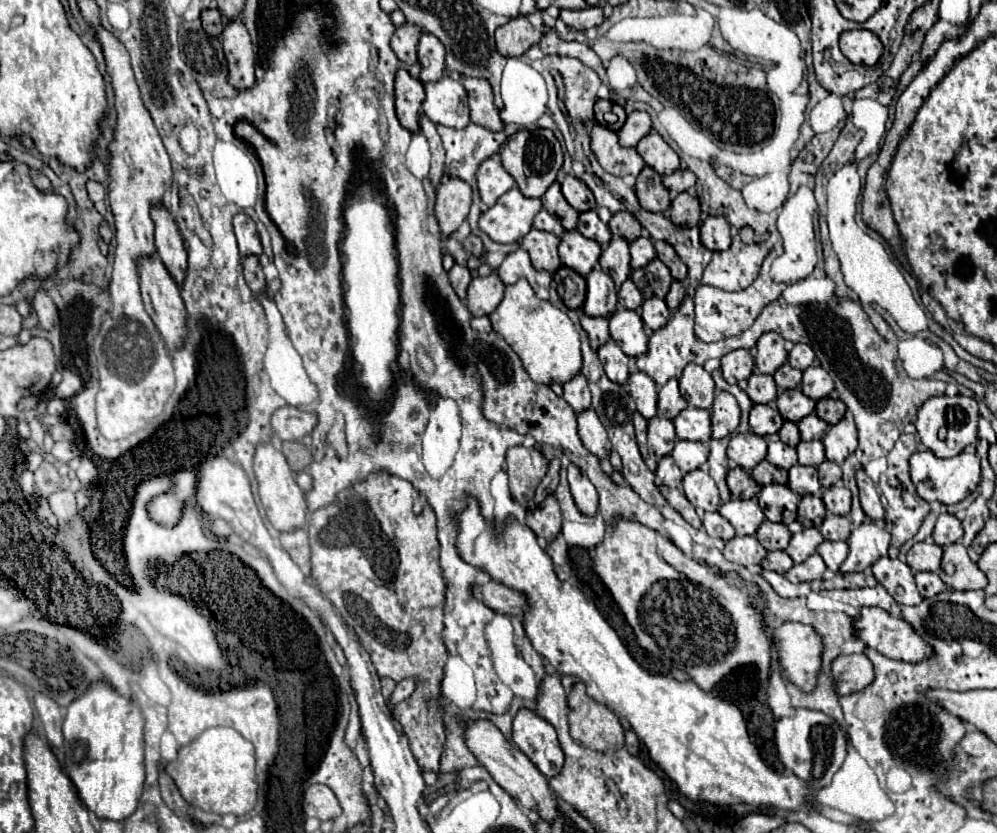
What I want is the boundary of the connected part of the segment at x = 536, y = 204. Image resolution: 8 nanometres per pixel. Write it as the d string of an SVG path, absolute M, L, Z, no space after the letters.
M514 186L504 196L500 196L492 208L488 208L480 216L478 226L494 242L502 242L502 244L520 242L530 232L534 216L540 210L542 210L542 202L538 198L526 198Z

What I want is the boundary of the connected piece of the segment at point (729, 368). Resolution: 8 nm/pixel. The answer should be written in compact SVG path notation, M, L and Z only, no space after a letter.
M734 350L722 358L722 374L730 384L738 384L740 380L748 380L754 372L754 358L748 350Z

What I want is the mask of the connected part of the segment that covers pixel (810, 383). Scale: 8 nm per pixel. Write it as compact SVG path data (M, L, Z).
M810 366L804 370L804 378L802 378L800 388L812 400L820 400L820 398L826 398L834 390L834 382L822 366Z

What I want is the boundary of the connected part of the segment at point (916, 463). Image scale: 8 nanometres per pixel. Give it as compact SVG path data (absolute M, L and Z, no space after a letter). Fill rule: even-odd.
M930 450L914 452L910 458L910 476L916 486L916 492L926 502L942 502L942 504L958 504L968 494L972 494L980 482L980 460L972 452L960 452L954 458L936 458Z

